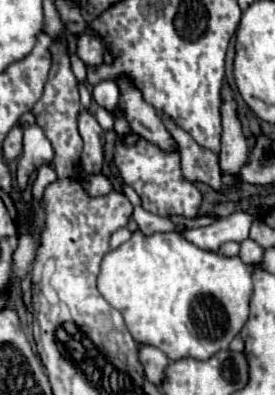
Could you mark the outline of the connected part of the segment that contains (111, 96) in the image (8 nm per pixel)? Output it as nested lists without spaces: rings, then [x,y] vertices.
[[[103,81],[103,83],[97,83],[95,89],[93,89],[93,99],[97,101],[99,107],[107,109],[109,113],[113,113],[119,103],[119,89],[115,87],[113,81]]]

